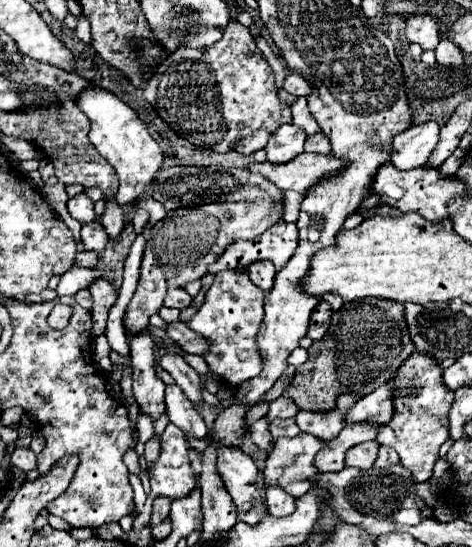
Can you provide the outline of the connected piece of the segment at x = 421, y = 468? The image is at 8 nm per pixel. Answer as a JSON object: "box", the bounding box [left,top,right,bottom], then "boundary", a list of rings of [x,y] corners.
{"box":[375,351,453,483],"boundary":[[[421,351],[411,353],[395,377],[391,377],[395,415],[379,429],[379,435],[375,437],[379,445],[393,447],[399,453],[403,467],[413,473],[417,483],[431,479],[435,461],[439,459],[439,447],[449,439],[447,415],[453,403],[453,391],[445,387],[441,375],[443,369],[439,367],[437,359],[431,359],[431,355],[423,355]]]}

